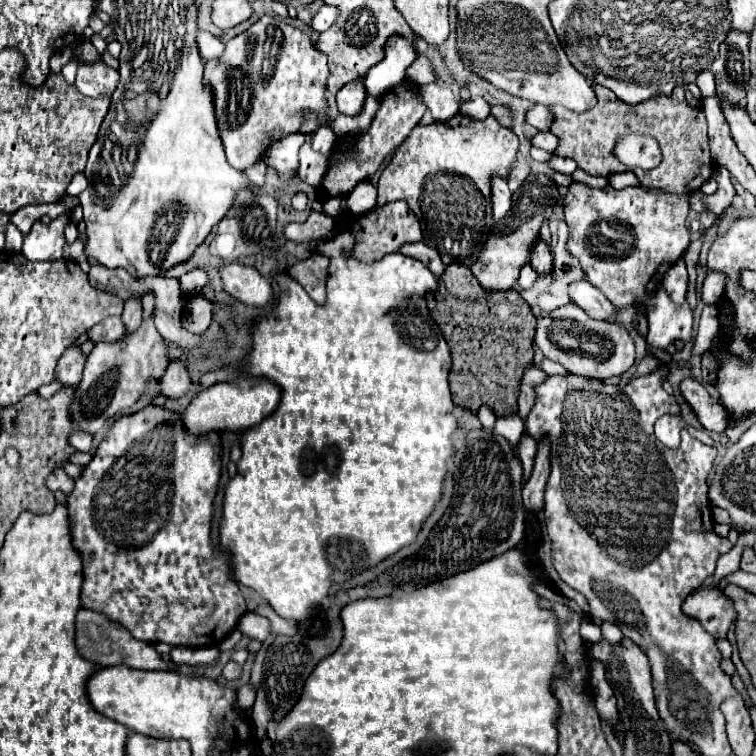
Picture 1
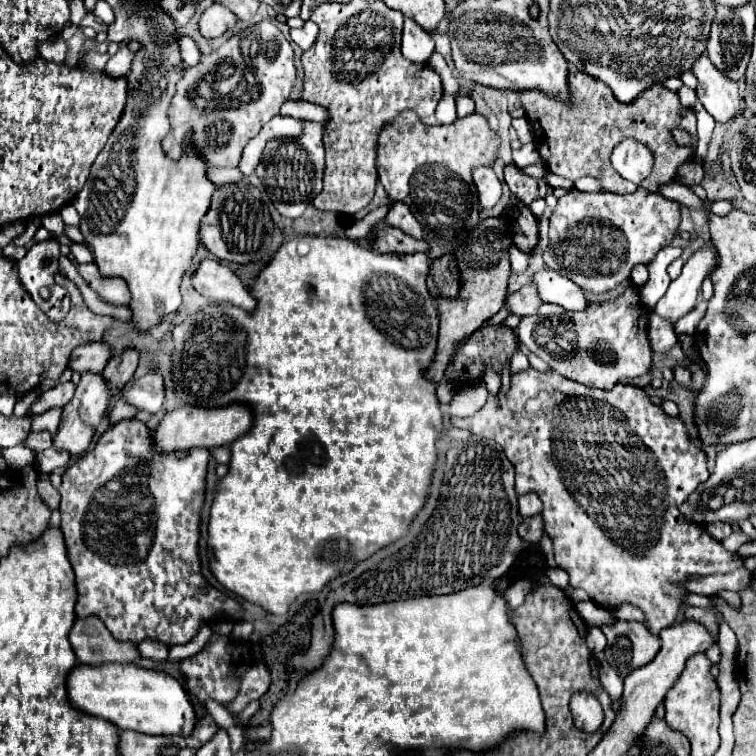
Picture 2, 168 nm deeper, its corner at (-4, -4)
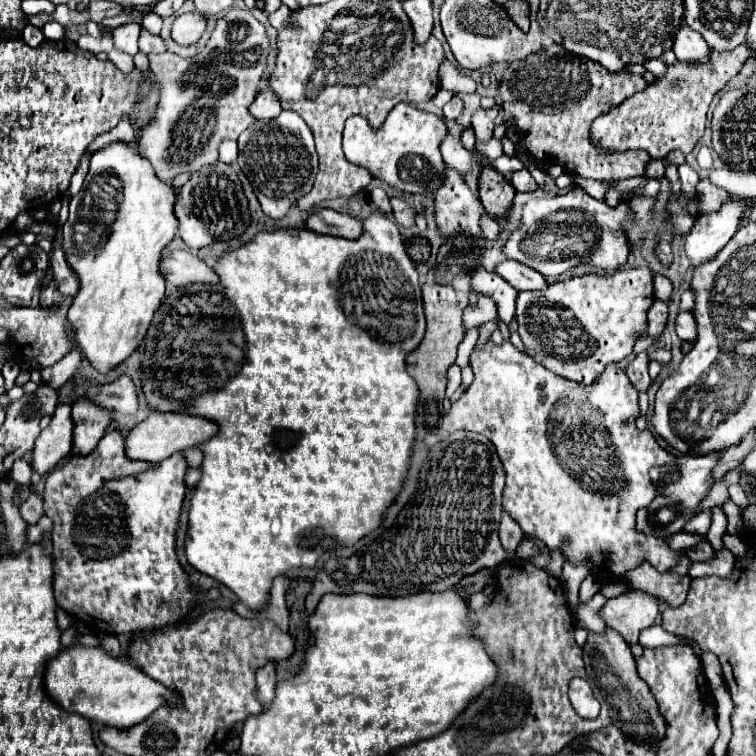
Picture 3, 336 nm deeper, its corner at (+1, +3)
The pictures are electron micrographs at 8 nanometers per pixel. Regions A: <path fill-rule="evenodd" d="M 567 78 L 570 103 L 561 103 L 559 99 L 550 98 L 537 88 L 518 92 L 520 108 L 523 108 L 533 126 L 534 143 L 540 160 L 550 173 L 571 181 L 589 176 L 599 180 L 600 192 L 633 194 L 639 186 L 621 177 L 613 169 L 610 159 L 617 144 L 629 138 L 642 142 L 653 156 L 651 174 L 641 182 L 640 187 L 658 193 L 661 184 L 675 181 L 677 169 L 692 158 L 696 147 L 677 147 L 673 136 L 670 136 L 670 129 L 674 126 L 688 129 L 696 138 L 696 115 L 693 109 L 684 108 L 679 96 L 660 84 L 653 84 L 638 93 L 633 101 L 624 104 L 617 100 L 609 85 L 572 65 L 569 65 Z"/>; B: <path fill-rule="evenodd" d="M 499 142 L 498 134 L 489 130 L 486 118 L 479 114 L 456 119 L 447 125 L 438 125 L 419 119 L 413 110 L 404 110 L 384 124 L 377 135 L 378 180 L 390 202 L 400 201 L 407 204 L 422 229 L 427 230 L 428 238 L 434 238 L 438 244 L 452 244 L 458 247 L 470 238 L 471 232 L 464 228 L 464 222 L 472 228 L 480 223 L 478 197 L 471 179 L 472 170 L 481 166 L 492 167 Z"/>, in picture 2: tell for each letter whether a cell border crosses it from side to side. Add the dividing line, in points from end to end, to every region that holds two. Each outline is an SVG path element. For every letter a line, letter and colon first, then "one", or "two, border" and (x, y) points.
A: one
B: one

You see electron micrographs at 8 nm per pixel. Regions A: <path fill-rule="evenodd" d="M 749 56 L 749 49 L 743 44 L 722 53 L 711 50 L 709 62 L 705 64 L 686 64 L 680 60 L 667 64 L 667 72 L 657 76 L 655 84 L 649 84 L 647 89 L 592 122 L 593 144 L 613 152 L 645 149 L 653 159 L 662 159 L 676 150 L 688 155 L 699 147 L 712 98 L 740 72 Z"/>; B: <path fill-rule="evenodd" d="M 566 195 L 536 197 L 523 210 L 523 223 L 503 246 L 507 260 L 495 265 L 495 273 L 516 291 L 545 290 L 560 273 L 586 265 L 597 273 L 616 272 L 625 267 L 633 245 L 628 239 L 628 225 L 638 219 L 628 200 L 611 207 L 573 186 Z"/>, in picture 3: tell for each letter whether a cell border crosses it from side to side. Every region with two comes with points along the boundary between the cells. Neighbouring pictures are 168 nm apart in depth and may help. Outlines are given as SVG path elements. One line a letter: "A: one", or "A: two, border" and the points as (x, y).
A: one
B: two, border (507, 259), (512, 258), (526, 264), (548, 278)

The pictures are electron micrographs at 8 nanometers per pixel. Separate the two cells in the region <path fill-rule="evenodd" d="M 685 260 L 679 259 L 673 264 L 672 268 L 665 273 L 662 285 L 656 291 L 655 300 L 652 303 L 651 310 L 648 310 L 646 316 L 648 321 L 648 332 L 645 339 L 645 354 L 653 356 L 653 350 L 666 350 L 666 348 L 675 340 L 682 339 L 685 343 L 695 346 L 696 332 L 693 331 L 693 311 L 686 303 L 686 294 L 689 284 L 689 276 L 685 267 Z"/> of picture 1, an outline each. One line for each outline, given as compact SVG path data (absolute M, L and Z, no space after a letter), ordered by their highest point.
M677 260L677 263L673 264L672 268L665 273L662 281L662 286L665 288L669 299L672 300L677 307L681 307L682 304L686 303L689 276L685 266L685 260Z
M660 285L659 290L656 291L655 300L652 303L651 310L647 311L646 316L648 321L648 332L645 339L645 354L646 356L653 356L653 350L666 350L666 348L675 340L682 339L685 343L695 346L696 332L693 331L693 311L687 303L677 307L672 300L669 299L665 288Z

